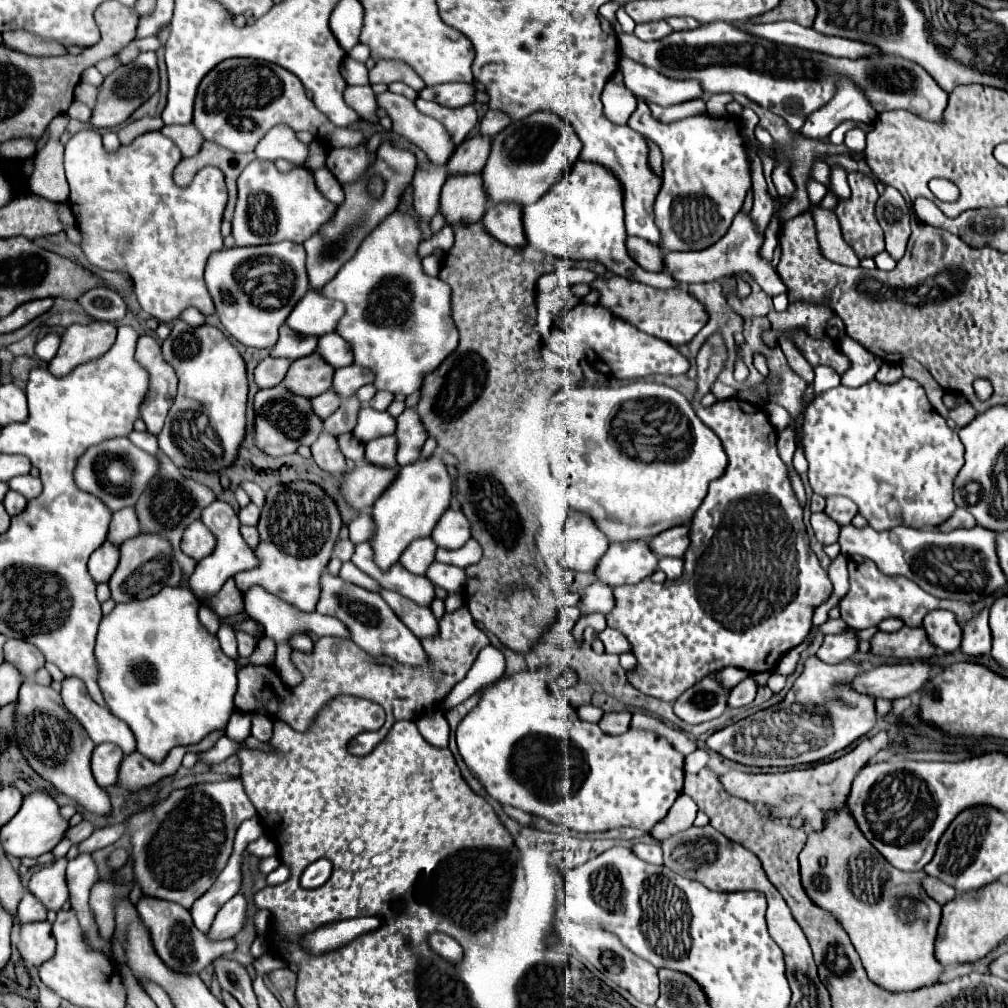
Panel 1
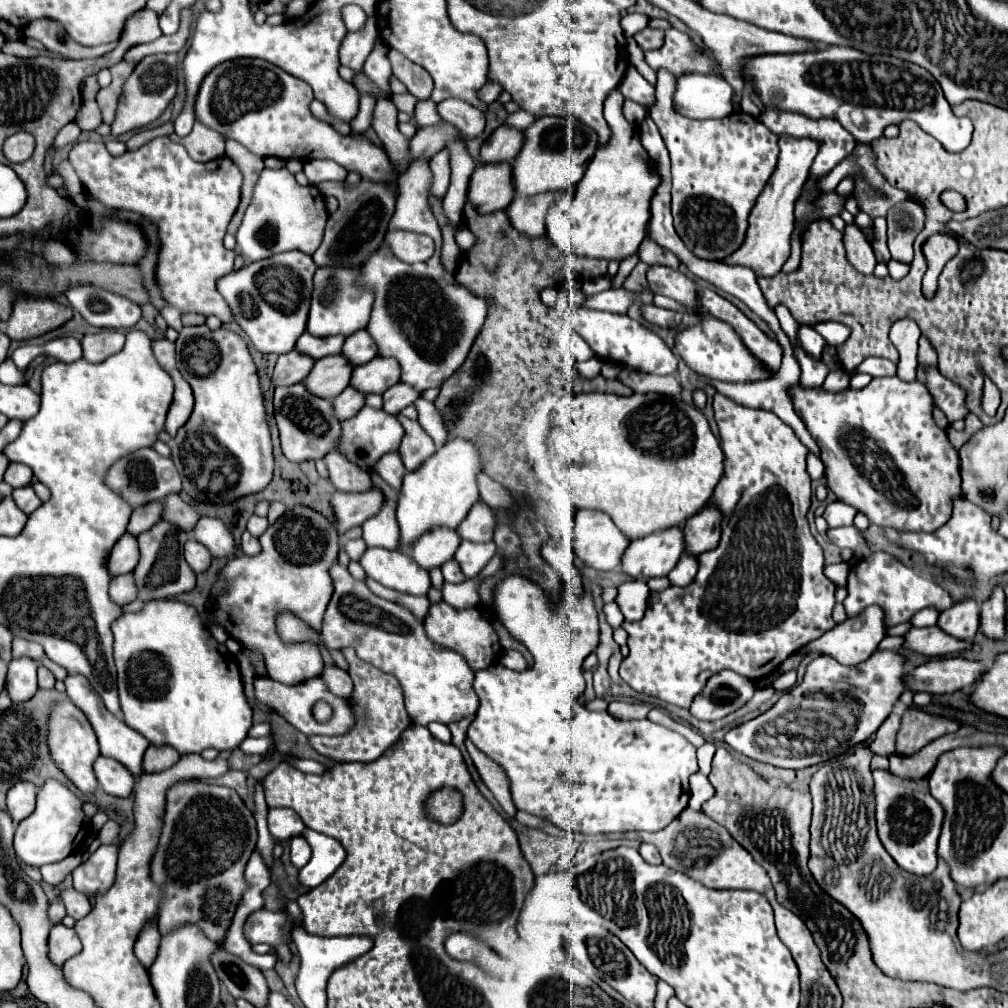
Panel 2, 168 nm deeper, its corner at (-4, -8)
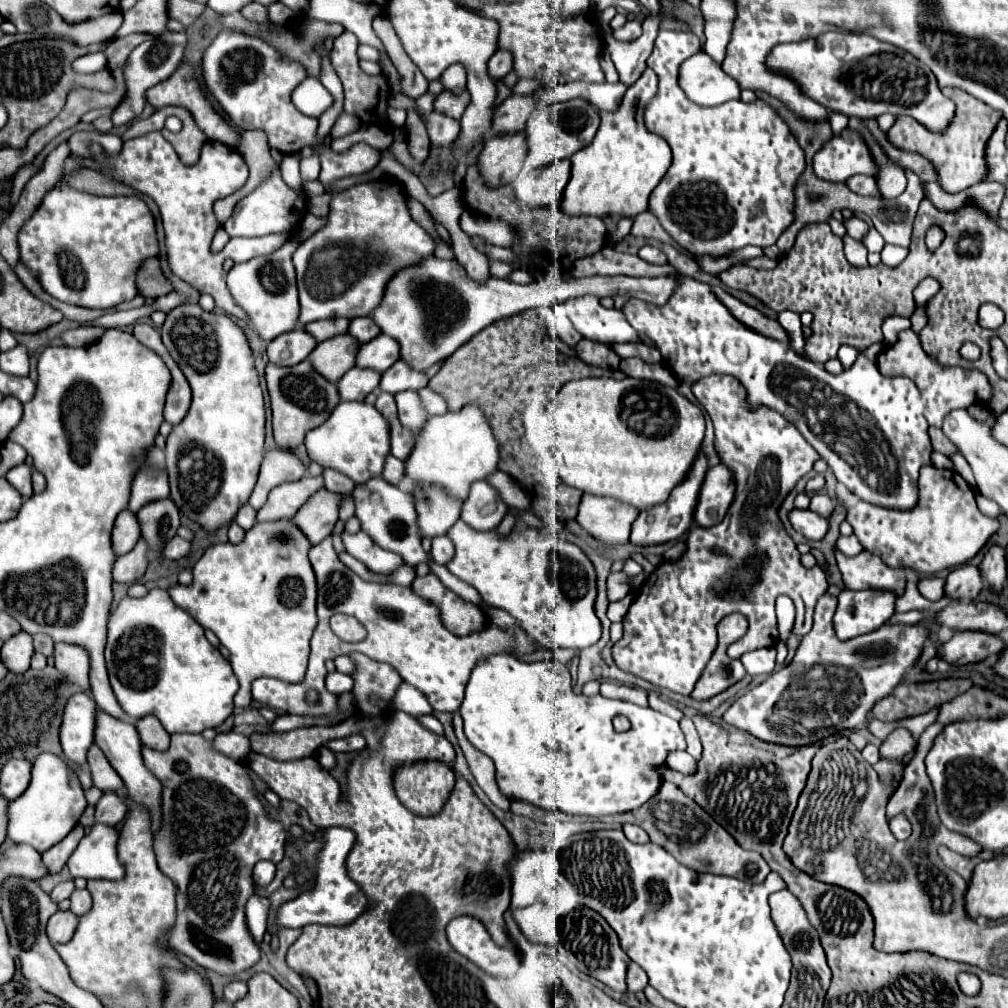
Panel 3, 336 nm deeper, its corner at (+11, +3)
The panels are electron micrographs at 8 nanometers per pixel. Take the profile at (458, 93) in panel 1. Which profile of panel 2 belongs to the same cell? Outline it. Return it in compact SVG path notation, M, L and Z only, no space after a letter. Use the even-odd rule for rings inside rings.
M486 83L486 85L480 89L478 97L480 97L480 101L482 101L482 103L490 105L492 101L496 101L496 97L500 95L500 91L502 91L502 87L500 87L500 85L496 85L496 83Z

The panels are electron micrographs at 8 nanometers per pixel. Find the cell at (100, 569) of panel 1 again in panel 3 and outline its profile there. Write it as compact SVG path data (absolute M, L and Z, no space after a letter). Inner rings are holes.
M123 510L117 520L115 520L115 528L113 528L113 550L115 554L127 554L133 550L133 546L137 544L141 536L141 528L137 522L137 516L131 510Z

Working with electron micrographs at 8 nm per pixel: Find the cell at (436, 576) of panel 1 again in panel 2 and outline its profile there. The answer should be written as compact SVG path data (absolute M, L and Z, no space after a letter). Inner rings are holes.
M456 561L444 563L444 565L442 565L442 575L444 575L444 581L446 581L446 583L462 583L462 581L466 579Z

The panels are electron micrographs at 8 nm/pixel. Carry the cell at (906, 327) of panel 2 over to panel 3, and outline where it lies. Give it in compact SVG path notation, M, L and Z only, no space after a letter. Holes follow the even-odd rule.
M889 316L883 324L883 336L885 336L885 346L891 342L897 342L898 334L911 327L909 318L903 316Z

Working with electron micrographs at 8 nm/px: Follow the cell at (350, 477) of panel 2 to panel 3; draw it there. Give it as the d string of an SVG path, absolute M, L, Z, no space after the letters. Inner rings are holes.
M323 470L323 478L325 478L325 488L329 492L337 492L337 494L351 494L355 484L351 478L347 478L345 474L337 472L337 470Z

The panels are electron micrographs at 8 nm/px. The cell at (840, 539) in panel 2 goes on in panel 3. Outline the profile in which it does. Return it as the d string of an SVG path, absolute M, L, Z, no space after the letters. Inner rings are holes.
M793 508L789 512L789 522L807 540L821 540L827 534L827 526L829 526L827 520L821 518L819 514L813 514L811 510L799 510L799 508Z

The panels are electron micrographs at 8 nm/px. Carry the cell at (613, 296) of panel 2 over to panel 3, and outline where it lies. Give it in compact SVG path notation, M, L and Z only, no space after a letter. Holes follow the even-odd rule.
M679 276L679 286L671 300L665 306L647 304L643 300L631 298L621 308L625 320L641 334L645 334L661 352L667 368L683 382L693 384L709 374L731 374L747 391L747 404L751 410L767 406L789 422L797 426L803 438L819 452L819 456L835 472L835 478L845 484L861 500L885 506L907 510L917 502L917 478L919 470L925 464L931 464L931 440L927 436L927 420L923 416L923 406L917 386L909 378L885 378L879 374L877 366L859 356L855 364L843 374L829 374L821 364L811 362L805 356L797 356L787 342L777 342L763 334L757 334L743 322L739 322L727 308L717 300L711 286L697 282L689 276Z

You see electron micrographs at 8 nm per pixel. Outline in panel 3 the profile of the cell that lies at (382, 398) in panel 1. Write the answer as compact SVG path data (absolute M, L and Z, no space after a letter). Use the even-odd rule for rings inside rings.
M399 360L389 370L383 372L379 390L389 392L389 394L397 394L403 390L421 390L427 384L429 384L427 372L413 370L413 368L409 368L409 364L405 360Z

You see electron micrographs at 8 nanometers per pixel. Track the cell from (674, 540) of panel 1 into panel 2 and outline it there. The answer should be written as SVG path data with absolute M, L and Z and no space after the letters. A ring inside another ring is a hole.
M706 505L700 513L684 523L684 553L698 557L718 545L720 539L720 513Z

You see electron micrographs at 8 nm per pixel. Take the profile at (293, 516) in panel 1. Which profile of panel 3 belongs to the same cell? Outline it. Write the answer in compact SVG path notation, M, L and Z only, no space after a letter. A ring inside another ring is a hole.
M291 520L255 524L241 544L215 544L193 566L191 586L173 584L167 592L177 606L187 610L205 630L211 630L221 644L231 652L231 666L239 678L239 692L235 706L247 708L253 700L251 682L261 676L271 676L287 682L301 682L309 660L309 640L317 626L315 572L309 564L307 552L311 544L305 534Z

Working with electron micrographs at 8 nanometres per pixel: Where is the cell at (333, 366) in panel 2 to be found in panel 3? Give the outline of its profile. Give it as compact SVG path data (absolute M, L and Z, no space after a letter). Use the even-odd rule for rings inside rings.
M339 334L325 342L319 342L319 346L309 354L309 362L327 380L337 382L343 378L347 370L355 366L355 356L359 346L361 344L353 336Z

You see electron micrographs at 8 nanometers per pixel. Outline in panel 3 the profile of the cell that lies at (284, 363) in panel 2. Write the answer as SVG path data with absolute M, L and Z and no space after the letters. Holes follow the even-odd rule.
M297 326L295 330L285 332L269 342L267 346L269 362L275 362L279 366L295 366L303 362L313 352L315 346L317 340L303 326Z

